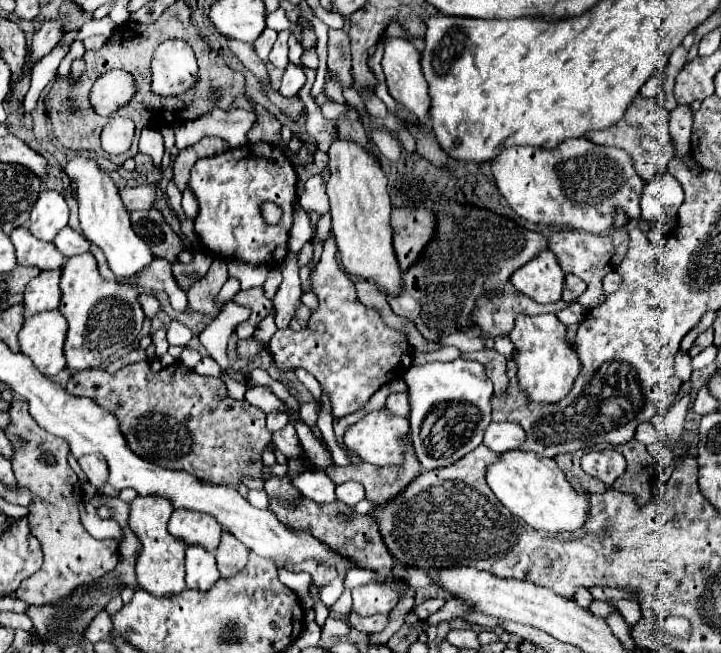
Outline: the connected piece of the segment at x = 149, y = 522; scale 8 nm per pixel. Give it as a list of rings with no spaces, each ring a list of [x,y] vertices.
[[[138,495],[130,503],[130,529],[138,535],[142,543],[142,551],[136,561],[136,577],[142,589],[156,597],[168,597],[168,595],[178,595],[185,583],[185,551],[186,545],[182,539],[174,537],[168,533],[168,519],[172,515],[172,505],[166,497],[158,495]]]

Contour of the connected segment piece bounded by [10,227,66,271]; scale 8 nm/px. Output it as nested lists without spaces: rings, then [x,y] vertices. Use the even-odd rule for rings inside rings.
[[[18,227],[10,233],[10,239],[16,247],[18,265],[36,265],[38,269],[60,269],[66,263],[66,257],[48,241],[38,241],[32,237],[30,229]]]

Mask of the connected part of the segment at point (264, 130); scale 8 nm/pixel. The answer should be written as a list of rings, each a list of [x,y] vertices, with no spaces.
[[[258,105],[258,115],[254,121],[252,131],[248,133],[248,143],[258,143],[258,141],[268,141],[272,145],[276,145],[280,141],[280,121],[268,113],[264,107]]]

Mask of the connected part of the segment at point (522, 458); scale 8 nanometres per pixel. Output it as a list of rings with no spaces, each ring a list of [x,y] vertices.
[[[506,451],[486,471],[486,481],[498,501],[514,515],[524,519],[536,531],[546,533],[574,533],[590,517],[588,493],[572,487],[554,459],[538,457],[536,453]]]

